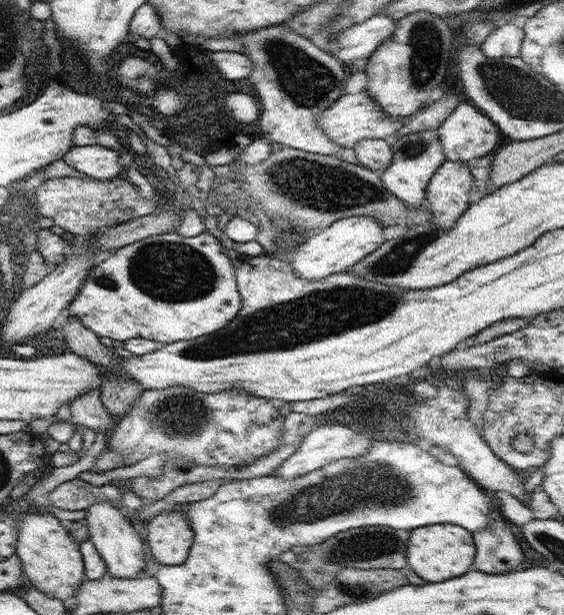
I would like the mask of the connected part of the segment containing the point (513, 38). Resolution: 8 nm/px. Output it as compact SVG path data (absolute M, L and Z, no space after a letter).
M502 23L487 36L479 48L488 58L519 57L524 35L524 28Z

